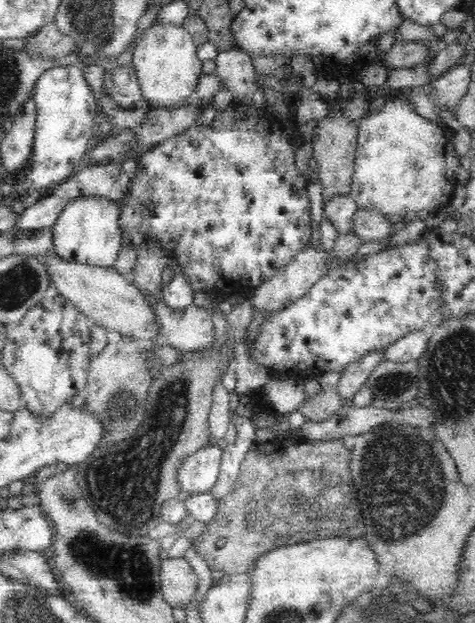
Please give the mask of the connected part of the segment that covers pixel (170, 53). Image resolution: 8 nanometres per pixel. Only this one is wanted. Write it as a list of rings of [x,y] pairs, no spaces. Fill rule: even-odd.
[[[155,20],[145,29],[141,38],[136,41],[132,59],[143,97],[150,101],[152,107],[181,107],[197,90],[198,79],[203,75],[203,61],[197,56],[197,48],[193,36],[182,25],[158,25]]]

